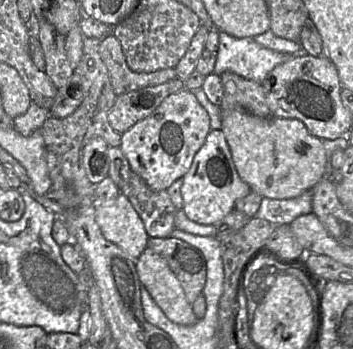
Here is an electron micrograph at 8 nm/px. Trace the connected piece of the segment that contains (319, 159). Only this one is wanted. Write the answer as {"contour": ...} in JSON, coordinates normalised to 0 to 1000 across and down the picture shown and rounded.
{"contour":[[[691,312],[626,318],[626,375],[649,418],[680,510],[742,564],[824,570],[887,539],[921,499],[924,436],[909,398],[884,387],[844,341],[725,335]]]}

